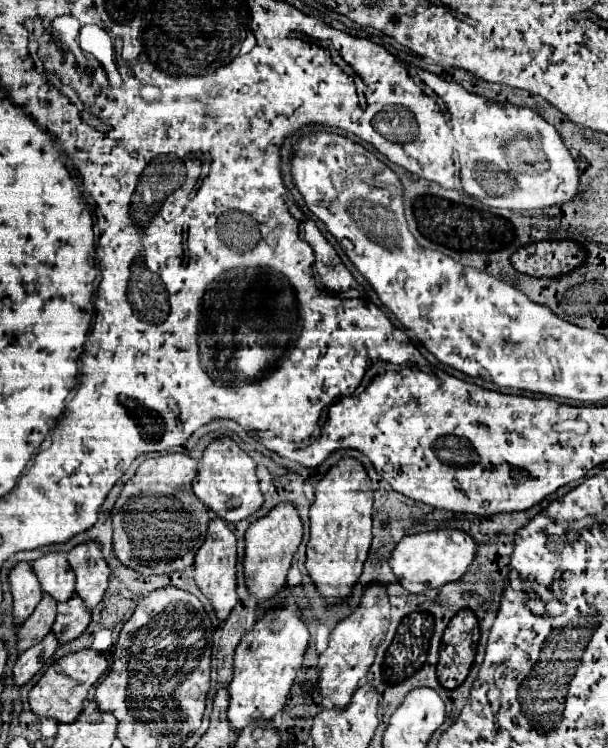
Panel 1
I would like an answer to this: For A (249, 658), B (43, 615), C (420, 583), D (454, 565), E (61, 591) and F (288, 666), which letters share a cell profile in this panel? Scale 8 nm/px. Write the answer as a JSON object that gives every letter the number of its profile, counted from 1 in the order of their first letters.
{"A":1,"B":2,"C":3,"D":3,"E":4,"F":1}

